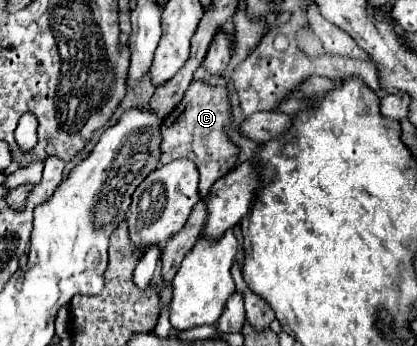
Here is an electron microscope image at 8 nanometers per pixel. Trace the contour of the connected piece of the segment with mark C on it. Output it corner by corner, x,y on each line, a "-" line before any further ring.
193,80
179,102
179,106
165,118
161,128
163,142
161,142
161,164
171,160
189,158
197,164
201,180
199,180
199,194
203,198
209,196
211,186
229,172
239,156
239,148
231,142
227,128
231,124
233,112
229,104
229,90
225,86
213,86
203,80

